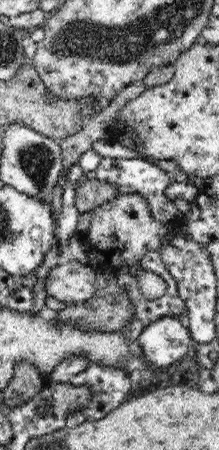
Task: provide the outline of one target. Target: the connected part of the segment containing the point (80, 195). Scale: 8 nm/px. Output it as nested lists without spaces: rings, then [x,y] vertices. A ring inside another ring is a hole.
[[[97,178],[81,179],[75,188],[76,209],[83,212],[90,212],[97,206],[117,197],[118,187],[112,183],[98,181]]]

